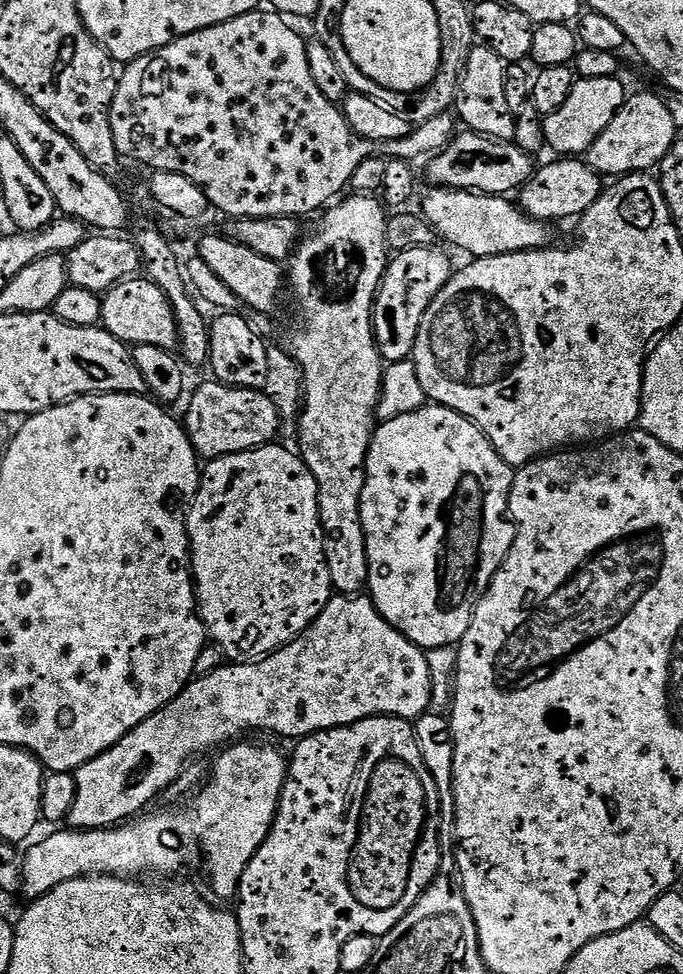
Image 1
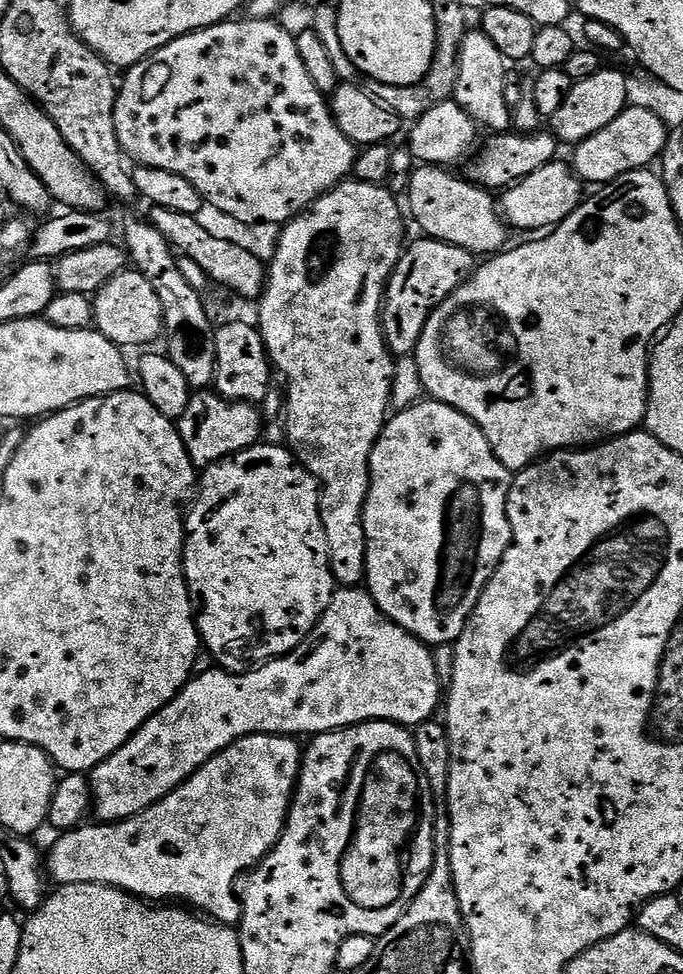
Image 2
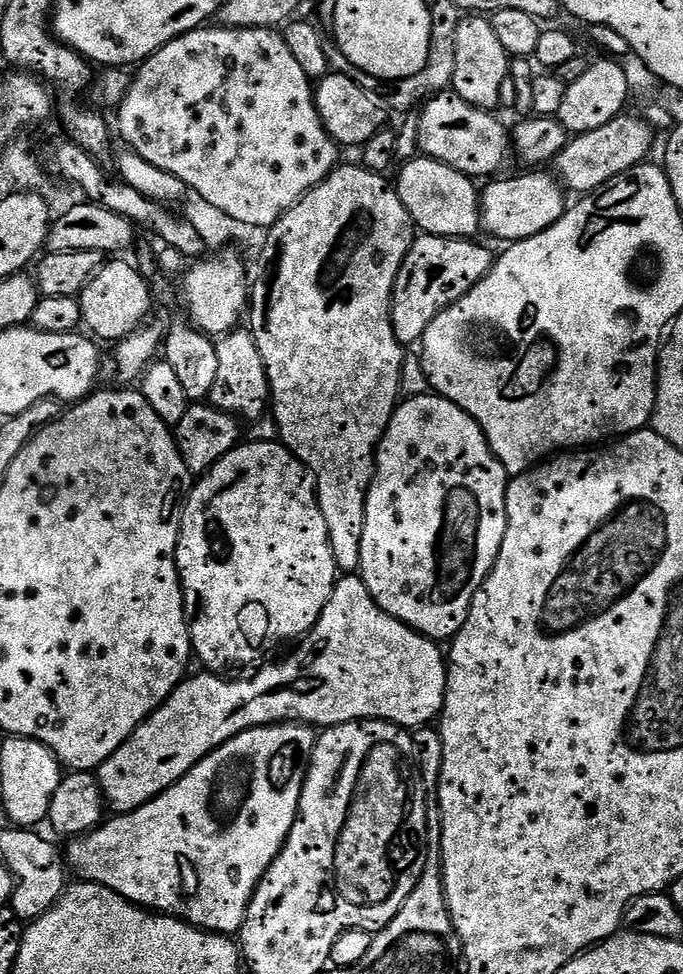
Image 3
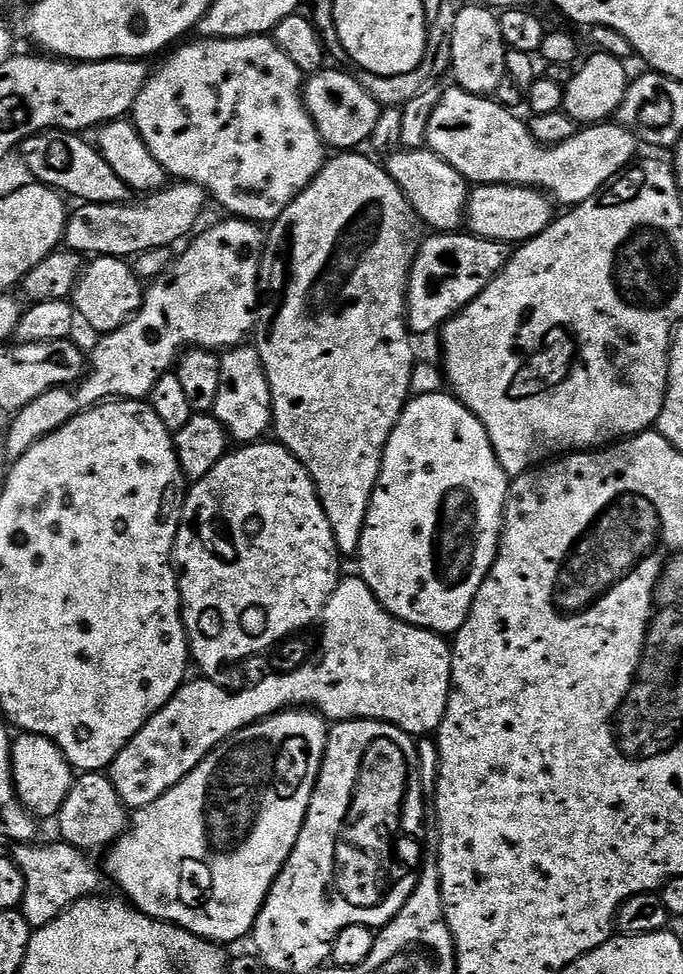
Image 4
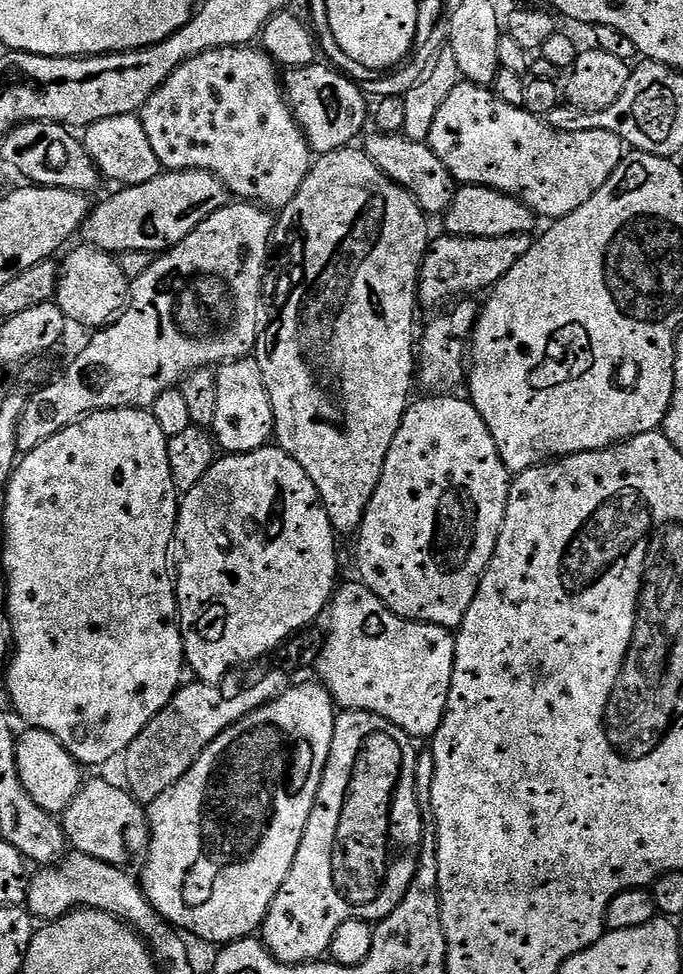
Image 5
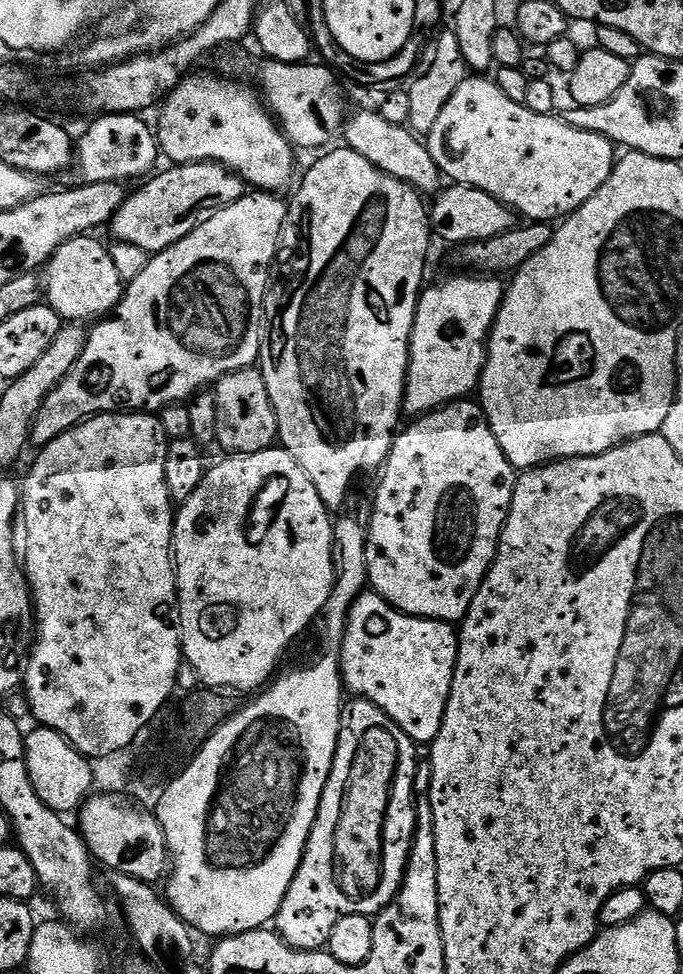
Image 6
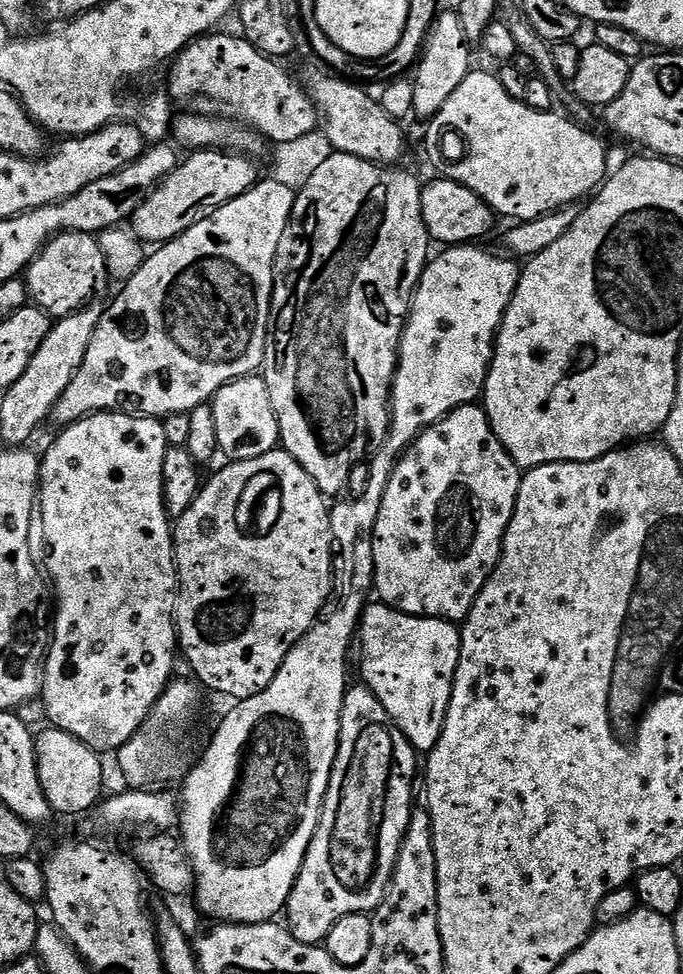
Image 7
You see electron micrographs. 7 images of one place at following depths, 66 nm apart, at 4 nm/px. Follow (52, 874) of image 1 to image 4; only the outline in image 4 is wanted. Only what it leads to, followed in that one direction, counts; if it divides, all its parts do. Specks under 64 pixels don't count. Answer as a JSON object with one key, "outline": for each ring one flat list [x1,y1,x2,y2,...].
{"outline":[[285,710,259,720,256,724,248,724,242,730,238,730,228,740,223,742,204,759,198,767,190,770,162,798,150,802,150,806,137,808,131,813,128,828,116,837,114,843,107,849,108,857,102,863,103,871,121,888,123,895,133,908,137,908,142,914,146,914,152,920,165,920,167,924,177,924,190,934,194,934,203,940,211,940,213,944,229,946,235,940,240,940,251,933,254,922,264,905,264,899,268,896,270,886,278,878,278,874,284,868,284,863,290,858,294,846,298,842,298,834,302,830,302,822,306,818,306,810,310,806,310,798,314,794,316,779,322,766,322,758,328,741,329,725,323,716,315,710]]}

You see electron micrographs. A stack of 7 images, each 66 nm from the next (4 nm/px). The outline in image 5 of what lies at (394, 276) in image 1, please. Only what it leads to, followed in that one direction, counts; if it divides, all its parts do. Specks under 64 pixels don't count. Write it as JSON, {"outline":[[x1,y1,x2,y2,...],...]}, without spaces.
{"outline":[[447,234,441,237,441,240,431,241,420,267,418,304,421,309,440,310,461,298,471,297,468,296,471,292,491,289,503,276,510,274,510,270,514,270,514,262,518,262,518,258,522,258,522,254,526,254,534,242,528,234,510,234,502,238,470,238]]}

